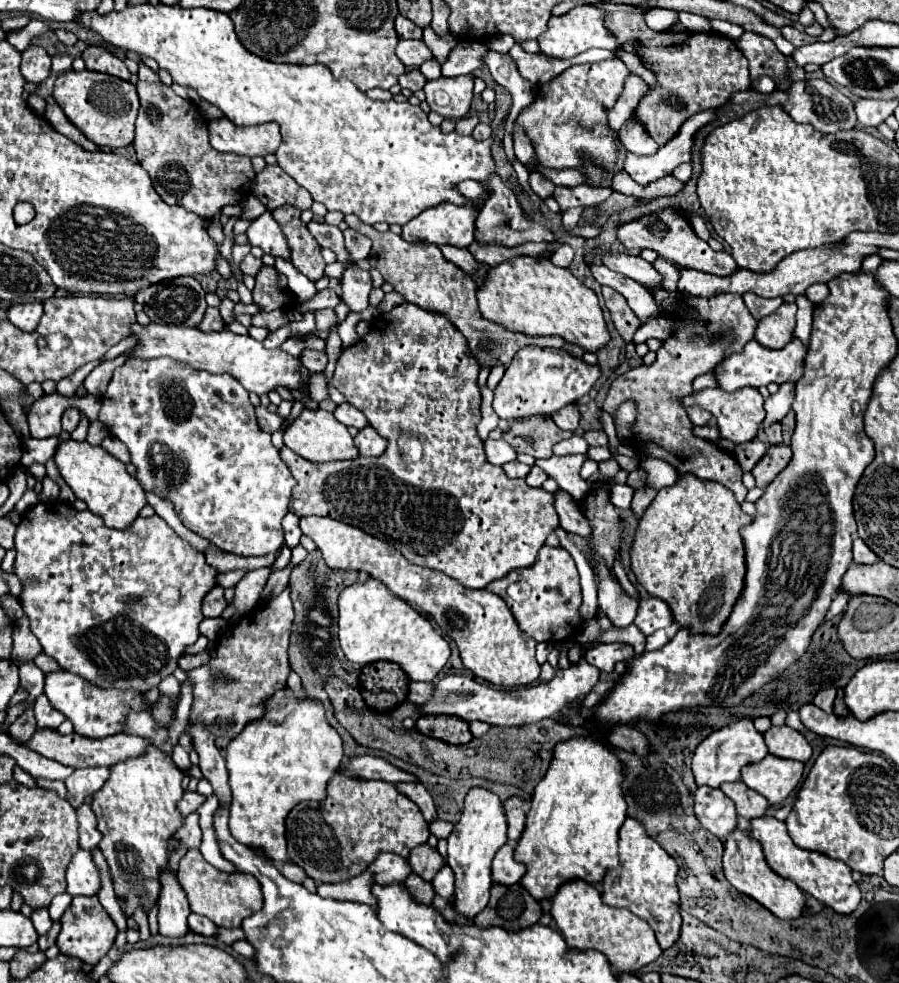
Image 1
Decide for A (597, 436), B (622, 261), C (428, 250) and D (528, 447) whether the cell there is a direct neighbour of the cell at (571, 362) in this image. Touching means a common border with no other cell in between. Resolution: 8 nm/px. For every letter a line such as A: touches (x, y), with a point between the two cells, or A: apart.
A: apart
B: apart
C: touches (533, 345)
D: touches (533, 416)

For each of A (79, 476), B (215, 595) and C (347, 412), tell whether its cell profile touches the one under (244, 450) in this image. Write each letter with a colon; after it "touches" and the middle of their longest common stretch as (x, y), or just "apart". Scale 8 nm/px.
A: touches (140, 484)
B: apart
C: apart

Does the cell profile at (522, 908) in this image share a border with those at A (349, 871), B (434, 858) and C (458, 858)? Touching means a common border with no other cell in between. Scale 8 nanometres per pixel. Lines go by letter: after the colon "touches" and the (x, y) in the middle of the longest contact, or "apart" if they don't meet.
A: apart
B: apart
C: touches (486, 905)

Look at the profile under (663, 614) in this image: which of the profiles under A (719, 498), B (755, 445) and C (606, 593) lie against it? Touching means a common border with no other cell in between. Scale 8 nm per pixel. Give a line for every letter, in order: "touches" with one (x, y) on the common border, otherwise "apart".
A: touches (666, 604)
B: apart
C: touches (636, 612)

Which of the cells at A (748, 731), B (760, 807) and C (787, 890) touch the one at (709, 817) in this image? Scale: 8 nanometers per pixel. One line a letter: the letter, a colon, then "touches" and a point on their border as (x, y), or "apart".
A: touches (708, 786)
B: touches (730, 800)
C: touches (730, 831)

